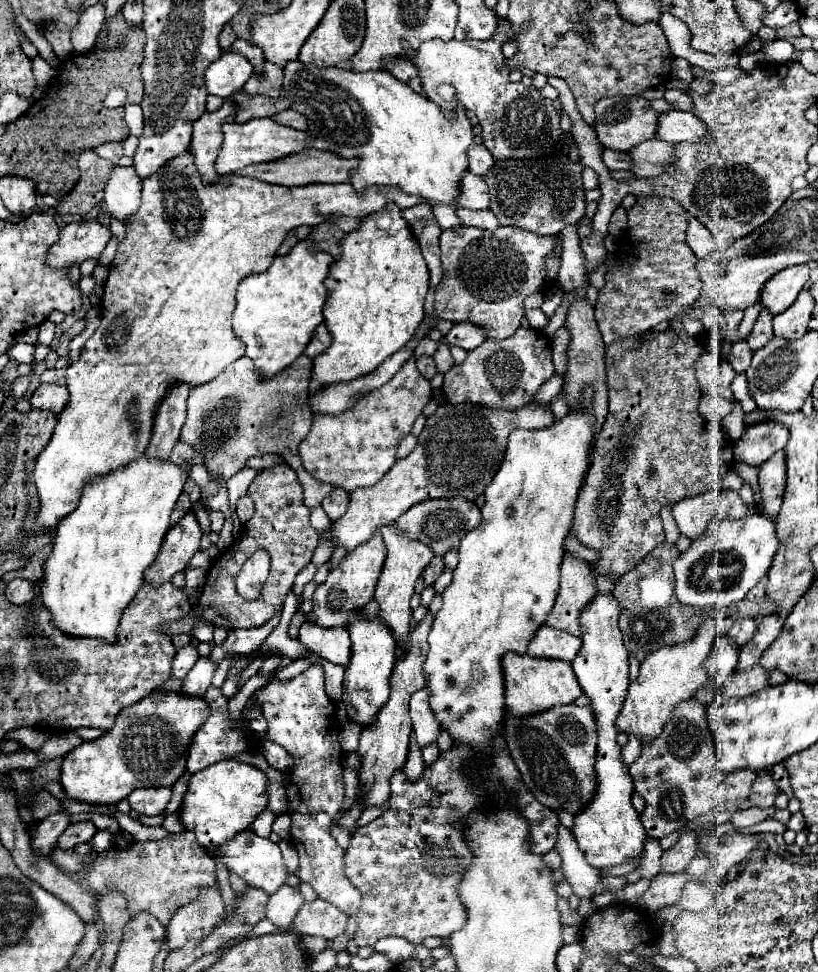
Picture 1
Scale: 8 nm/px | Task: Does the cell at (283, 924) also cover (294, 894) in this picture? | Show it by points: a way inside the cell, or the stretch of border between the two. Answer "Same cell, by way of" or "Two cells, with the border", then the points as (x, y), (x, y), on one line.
Same cell, by way of (288, 909)

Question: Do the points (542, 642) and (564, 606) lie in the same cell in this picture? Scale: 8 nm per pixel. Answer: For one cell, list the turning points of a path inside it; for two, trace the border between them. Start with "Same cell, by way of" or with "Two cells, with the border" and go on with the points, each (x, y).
Two cells, with the border (546, 625), (551, 626), (552, 628), (557, 628), (558, 630), (569, 632), (574, 636), (582, 637)

